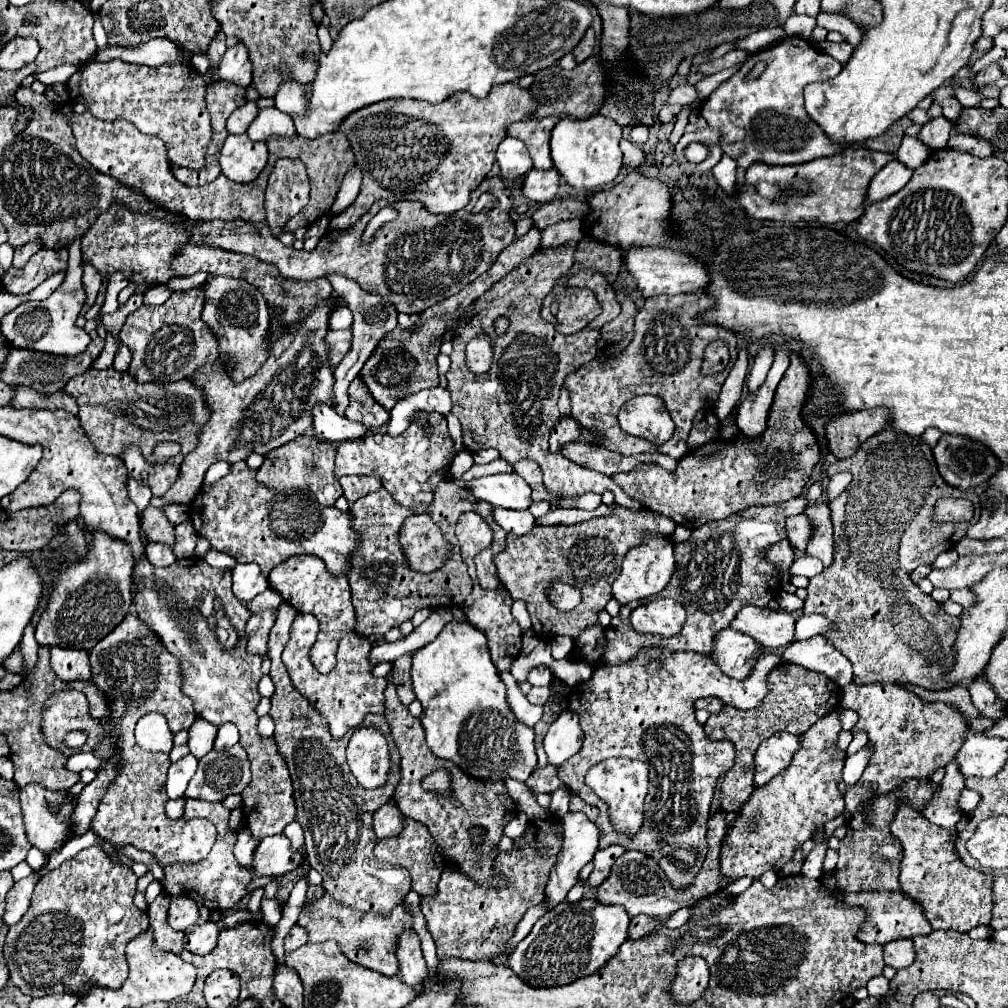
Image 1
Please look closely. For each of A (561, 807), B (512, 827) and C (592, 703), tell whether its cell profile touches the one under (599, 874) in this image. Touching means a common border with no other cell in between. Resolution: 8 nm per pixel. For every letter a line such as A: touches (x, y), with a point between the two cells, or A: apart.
A: apart
B: apart
C: touches (614, 843)

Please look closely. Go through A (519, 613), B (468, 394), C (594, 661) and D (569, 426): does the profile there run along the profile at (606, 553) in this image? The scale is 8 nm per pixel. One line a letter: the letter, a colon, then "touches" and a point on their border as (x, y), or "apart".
A: touches (527, 611)
B: touches (631, 509)
C: touches (585, 627)
D: apart

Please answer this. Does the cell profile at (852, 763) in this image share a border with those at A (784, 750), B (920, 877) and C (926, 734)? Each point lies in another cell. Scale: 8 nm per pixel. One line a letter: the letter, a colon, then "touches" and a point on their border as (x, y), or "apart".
A: apart
B: apart
C: touches (863, 770)

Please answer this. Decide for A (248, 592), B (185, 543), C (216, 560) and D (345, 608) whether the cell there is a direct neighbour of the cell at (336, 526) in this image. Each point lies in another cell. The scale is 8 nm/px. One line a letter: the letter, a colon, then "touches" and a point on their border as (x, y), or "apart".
A: touches (256, 564)
B: touches (193, 526)
C: touches (225, 553)
D: touches (311, 555)

